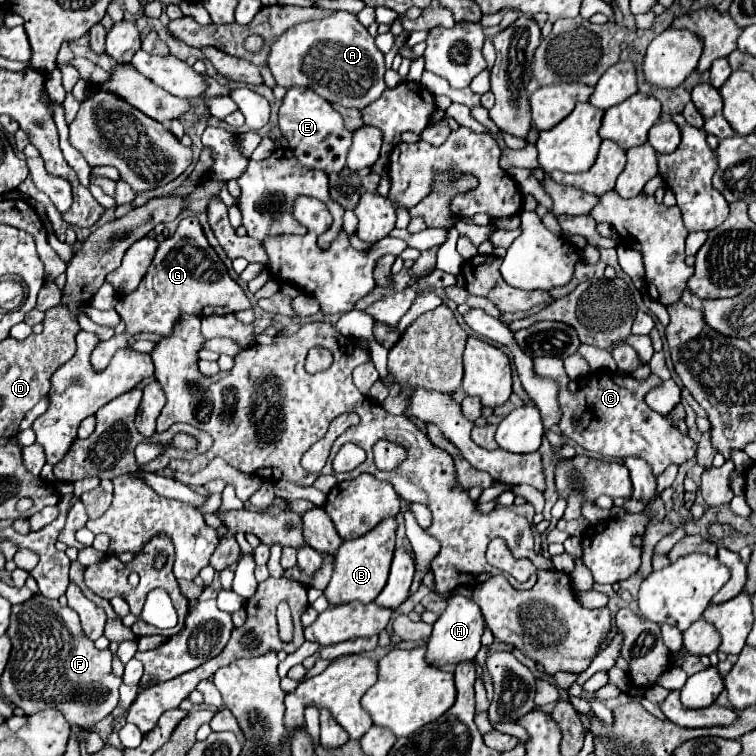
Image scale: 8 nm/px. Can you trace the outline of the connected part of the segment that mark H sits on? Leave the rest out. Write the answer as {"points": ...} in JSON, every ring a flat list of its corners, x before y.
{"points":[[465,596,449,598,447,608,439,616,439,620,433,624,431,640,427,644,429,664,443,666,443,664,459,664,465,660,473,660,481,648,483,630,485,630,485,620,483,620,481,608,473,600,469,600]]}

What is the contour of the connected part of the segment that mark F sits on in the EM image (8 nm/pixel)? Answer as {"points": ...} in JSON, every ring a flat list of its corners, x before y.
{"points":[[35,594,27,602,13,606,13,616,7,636,13,642,13,650,5,666,5,672,1,674,3,696,11,700,17,708,21,708,25,714,35,714,45,708,57,708,65,714,69,724,79,724,83,728,89,728,113,712,113,708,119,702,119,686,121,686,121,678,117,678,111,672,113,654,109,650,95,648,95,644,83,634,75,610,71,610,69,606,61,606,59,600]]}

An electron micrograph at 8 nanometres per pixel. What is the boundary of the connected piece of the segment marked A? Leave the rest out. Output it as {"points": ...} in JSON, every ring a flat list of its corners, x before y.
{"points":[[335,12,285,30,271,44,267,68,275,78,281,78,283,88,305,86,327,102,337,102,345,108,361,110,365,104,377,100,385,90,383,54,377,50,367,28,349,12]]}

